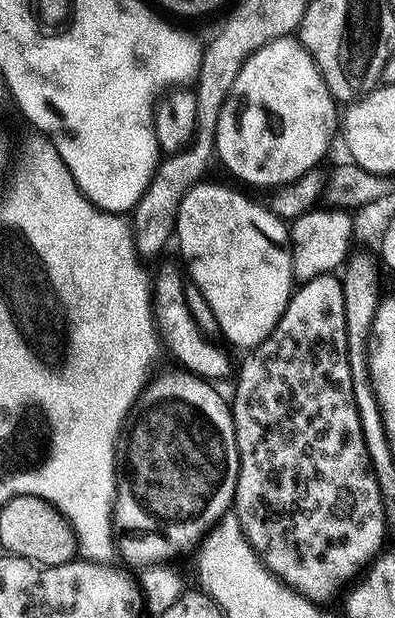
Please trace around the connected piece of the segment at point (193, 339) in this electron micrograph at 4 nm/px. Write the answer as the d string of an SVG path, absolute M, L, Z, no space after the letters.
M164 270L160 275L155 275L152 301L154 303L154 317L156 319L157 331L162 335L163 345L185 366L184 370L203 378L213 384L220 384L223 378L231 379L234 374L234 362L228 359L224 350L219 350L214 343L202 333L202 329L187 310L183 298L183 284L185 279L181 271Z

